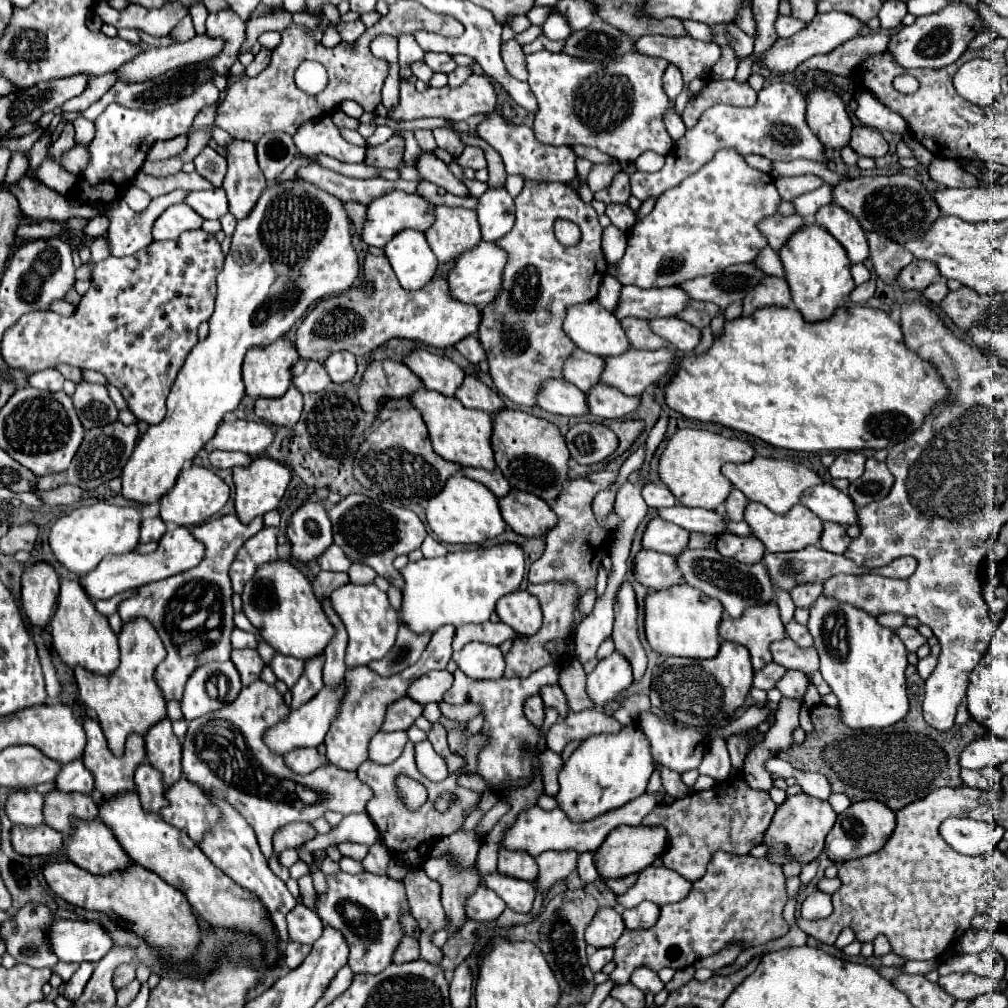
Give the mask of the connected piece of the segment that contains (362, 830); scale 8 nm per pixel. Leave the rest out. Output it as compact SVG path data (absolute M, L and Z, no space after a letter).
M352 814L346 816L336 828L332 828L330 834L318 834L316 838L312 838L310 842L302 844L300 848L304 848L306 852L314 852L318 848L328 848L340 842L362 842L372 846L376 840L380 840L380 832L374 826L372 818L368 814Z

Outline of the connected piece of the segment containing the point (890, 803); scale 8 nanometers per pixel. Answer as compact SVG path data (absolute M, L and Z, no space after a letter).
M914 666L906 669L906 683L910 707L902 722L882 730L854 732L842 726L838 708L820 704L812 708L814 730L806 734L802 744L792 744L790 748L782 750L780 758L788 760L798 770L828 776L832 792L842 792L852 802L874 798L894 812L918 798L924 798L934 788L960 786L958 754L964 750L964 746L984 736L988 730L972 718L964 726L954 726L952 732L938 732L930 728L920 710L924 698L924 680Z

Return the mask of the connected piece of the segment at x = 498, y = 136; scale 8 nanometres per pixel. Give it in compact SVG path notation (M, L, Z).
M490 112L484 122L478 126L478 134L502 156L506 172L516 174L520 178L534 180L534 182L572 182L578 178L576 172L576 154L570 146L548 146L538 142L534 130L526 124L512 124L500 118L498 112Z

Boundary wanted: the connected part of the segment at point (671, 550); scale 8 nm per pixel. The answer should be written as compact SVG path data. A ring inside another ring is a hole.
M652 518L644 530L642 546L664 552L664 554L680 554L688 544L688 530L674 526L662 518Z

